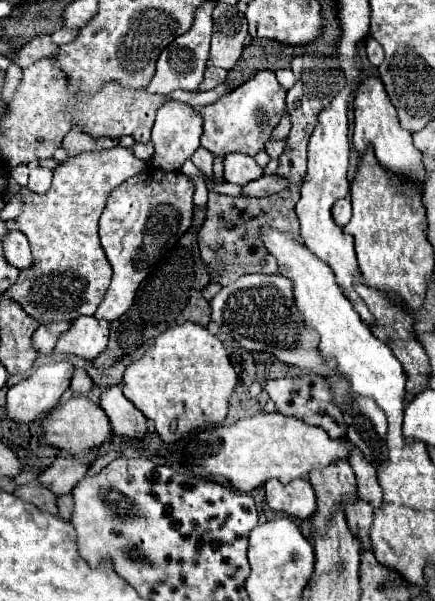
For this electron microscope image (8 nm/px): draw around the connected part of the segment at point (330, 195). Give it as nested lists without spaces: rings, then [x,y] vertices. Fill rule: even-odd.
[[[346,86],[334,100],[332,106],[322,110],[318,116],[318,126],[310,138],[308,144],[308,174],[302,184],[302,198],[296,204],[296,214],[300,218],[300,232],[304,238],[306,248],[316,254],[322,262],[326,262],[334,276],[336,284],[342,288],[346,298],[352,302],[354,310],[360,314],[360,318],[366,324],[372,324],[372,314],[368,312],[366,304],[356,296],[352,284],[354,278],[360,276],[358,264],[356,264],[356,252],[354,252],[354,238],[350,234],[344,234],[342,228],[332,218],[332,206],[336,200],[348,196],[350,182],[346,178],[348,170],[348,158],[350,158],[350,144],[348,144],[348,96],[350,86]]]

